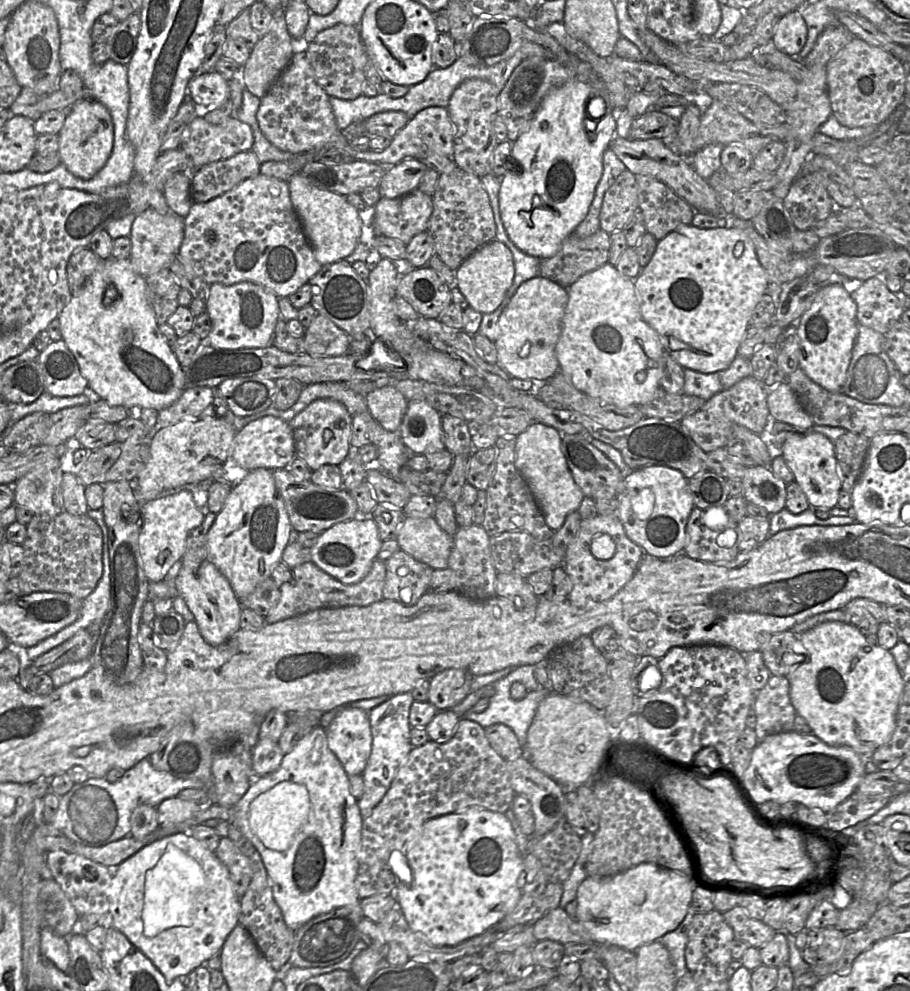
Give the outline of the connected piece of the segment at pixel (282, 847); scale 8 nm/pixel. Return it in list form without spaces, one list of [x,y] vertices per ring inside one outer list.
[[[290,781],[278,783],[250,804],[250,828],[265,847],[279,852],[285,851],[305,823],[309,806],[308,793],[304,785]]]

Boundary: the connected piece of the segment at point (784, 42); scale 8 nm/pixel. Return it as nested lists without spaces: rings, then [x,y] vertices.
[[[793,11],[779,18],[771,41],[780,52],[796,56],[806,39],[806,23],[799,11]]]

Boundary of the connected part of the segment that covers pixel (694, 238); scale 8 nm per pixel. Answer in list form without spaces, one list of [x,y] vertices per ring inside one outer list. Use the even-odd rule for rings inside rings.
[[[692,224],[680,225],[658,240],[651,260],[634,283],[642,316],[659,333],[664,349],[683,368],[702,373],[730,367],[750,327],[753,311],[770,286],[755,246],[744,230],[737,227],[698,228]]]

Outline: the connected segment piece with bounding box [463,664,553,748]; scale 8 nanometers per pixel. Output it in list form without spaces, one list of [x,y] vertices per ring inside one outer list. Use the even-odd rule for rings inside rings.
[[[527,664],[518,666],[511,673],[509,673],[508,669],[502,669],[493,673],[473,677],[471,682],[472,691],[476,691],[479,688],[487,685],[493,685],[494,694],[489,698],[489,705],[484,711],[480,713],[469,711],[464,715],[463,718],[474,721],[483,728],[486,728],[493,724],[504,724],[512,729],[520,745],[524,748],[526,744],[527,731],[535,716],[538,705],[551,692],[553,692],[550,688],[543,688],[539,686],[534,675],[535,669],[536,665]],[[514,682],[522,683],[528,691],[526,696],[520,700],[514,700],[510,696],[510,688]]]

